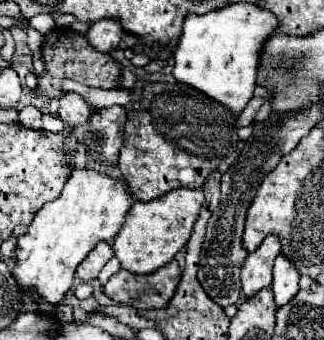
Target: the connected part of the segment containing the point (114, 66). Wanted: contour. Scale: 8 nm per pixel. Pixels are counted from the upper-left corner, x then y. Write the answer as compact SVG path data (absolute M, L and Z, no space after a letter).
M55 28L55 32L49 32L45 36L43 60L47 62L47 72L39 78L37 92L41 92L41 94L61 98L63 96L63 90L61 90L63 78L71 78L71 80L77 80L81 84L95 86L95 88L117 88L117 76L119 76L121 64L111 54L91 48L87 38L71 28Z

